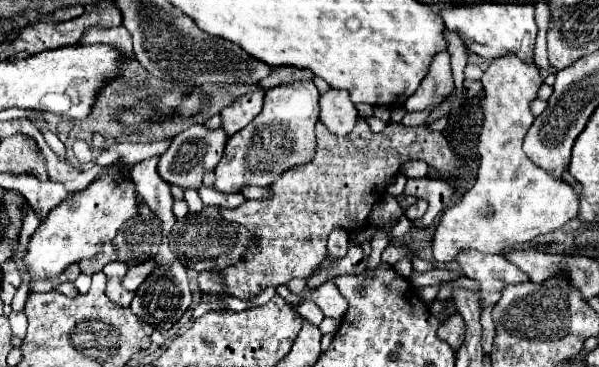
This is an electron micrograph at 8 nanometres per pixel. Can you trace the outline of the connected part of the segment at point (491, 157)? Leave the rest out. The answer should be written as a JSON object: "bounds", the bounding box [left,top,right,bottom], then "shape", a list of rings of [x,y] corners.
{"bounds":[433,53,579,261],"shape":[[[507,53],[503,57],[495,57],[489,65],[489,69],[483,73],[483,89],[485,97],[481,101],[483,105],[483,131],[479,135],[479,171],[475,185],[461,197],[459,203],[449,207],[435,229],[433,237],[433,257],[435,261],[453,261],[461,249],[477,249],[481,253],[499,253],[513,247],[513,243],[525,243],[539,235],[547,235],[559,227],[563,227],[569,219],[573,219],[579,213],[579,199],[575,191],[563,183],[563,179],[555,179],[549,173],[545,173],[539,165],[535,165],[521,149],[523,137],[533,123],[533,113],[529,109],[529,103],[537,97],[537,91],[543,83],[541,73],[537,65],[525,63],[523,59],[515,57],[513,53]]]}

